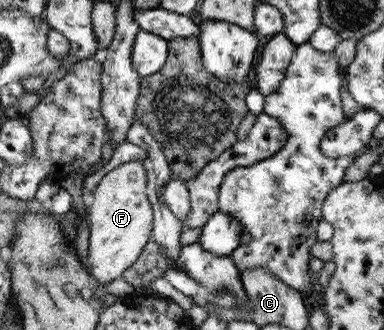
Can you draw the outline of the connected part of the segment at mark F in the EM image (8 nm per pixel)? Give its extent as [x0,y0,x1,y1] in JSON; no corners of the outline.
[81,157,153,287]

